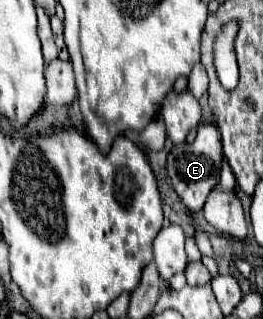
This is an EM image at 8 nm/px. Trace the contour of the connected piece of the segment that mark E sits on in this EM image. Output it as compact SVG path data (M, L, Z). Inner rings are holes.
M201 125L199 133L193 143L181 143L173 145L167 155L167 175L171 179L173 189L177 191L179 199L185 203L189 211L201 211L209 191L219 183L219 169L221 169L223 149L221 149L221 137L215 125Z

